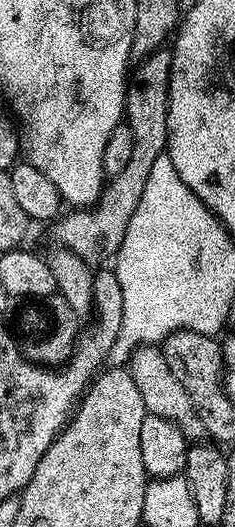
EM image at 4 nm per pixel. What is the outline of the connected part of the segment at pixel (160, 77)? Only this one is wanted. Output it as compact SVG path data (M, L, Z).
M165 48L149 54L136 65L126 85L123 122L131 128L131 140L135 144L127 168L123 168L119 176L108 179L101 191L101 200L95 208L73 208L68 211L69 215L66 213L56 219L57 227L53 230L53 238L57 242L54 243L60 249L75 252L75 256L94 268L108 263L105 261L108 258L110 261L123 244L123 236L127 236L127 224L131 224L131 216L135 216L135 208L139 208L139 199L143 196L143 188L155 168L155 160L166 153L167 100L172 59L172 53Z

